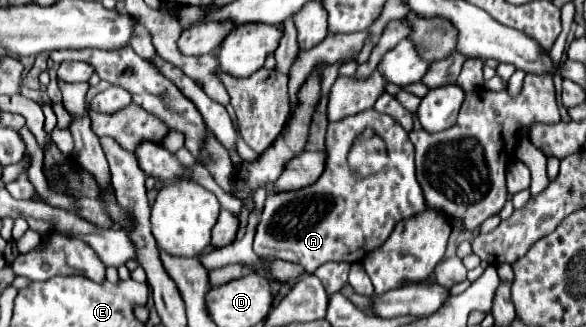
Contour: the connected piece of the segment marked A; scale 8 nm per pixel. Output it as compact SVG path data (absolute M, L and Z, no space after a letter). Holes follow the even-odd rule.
M366 110L340 122L328 124L326 134L328 162L324 174L312 186L300 190L268 190L268 198L254 236L254 252L260 258L274 256L286 262L294 262L304 266L310 274L320 264L330 260L360 262L368 252L386 242L400 220L428 210L422 188L414 174L414 144L410 142L408 132L392 116ZM366 128L374 130L374 134L386 142L388 164L378 174L358 176L348 164L348 152L354 138Z

